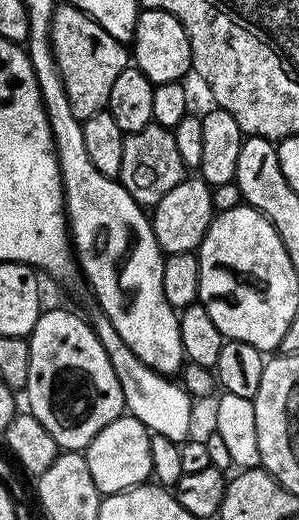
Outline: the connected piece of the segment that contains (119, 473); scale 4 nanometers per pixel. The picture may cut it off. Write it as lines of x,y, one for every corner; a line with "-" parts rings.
123,414
108,422
108,426
104,426
104,430
100,430
96,438
92,438
84,455
88,462
88,471
92,473
92,482
96,482
99,492
123,492
151,479
154,471
150,449
151,435
135,416

